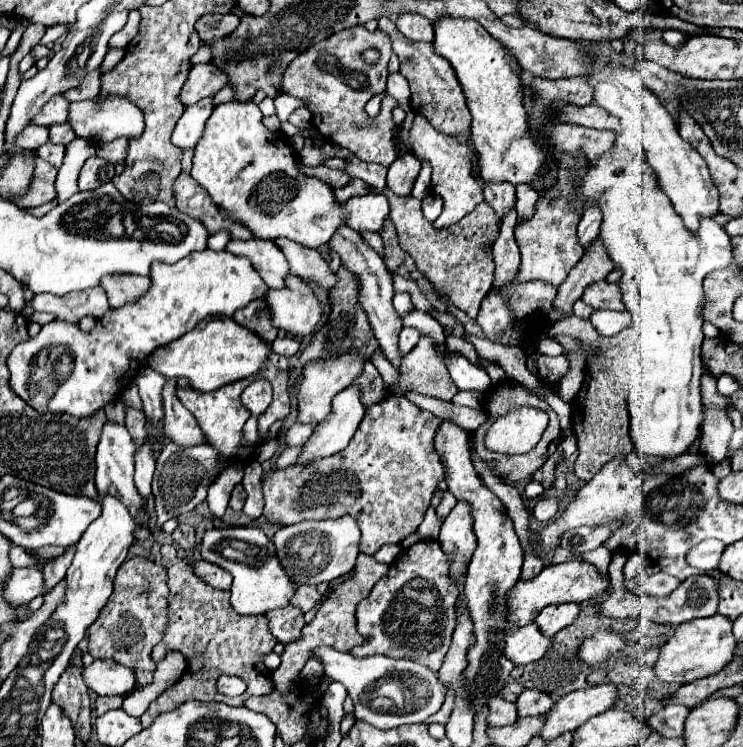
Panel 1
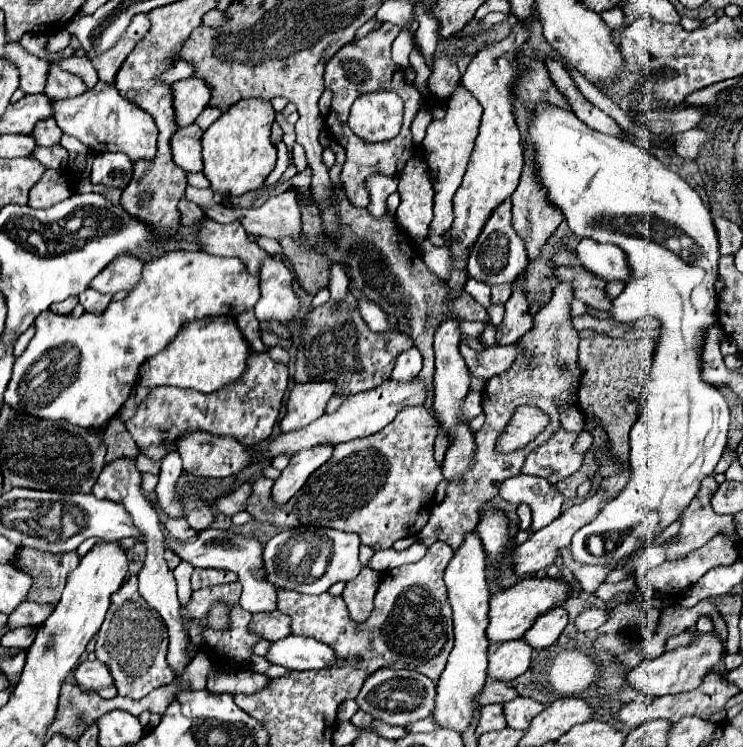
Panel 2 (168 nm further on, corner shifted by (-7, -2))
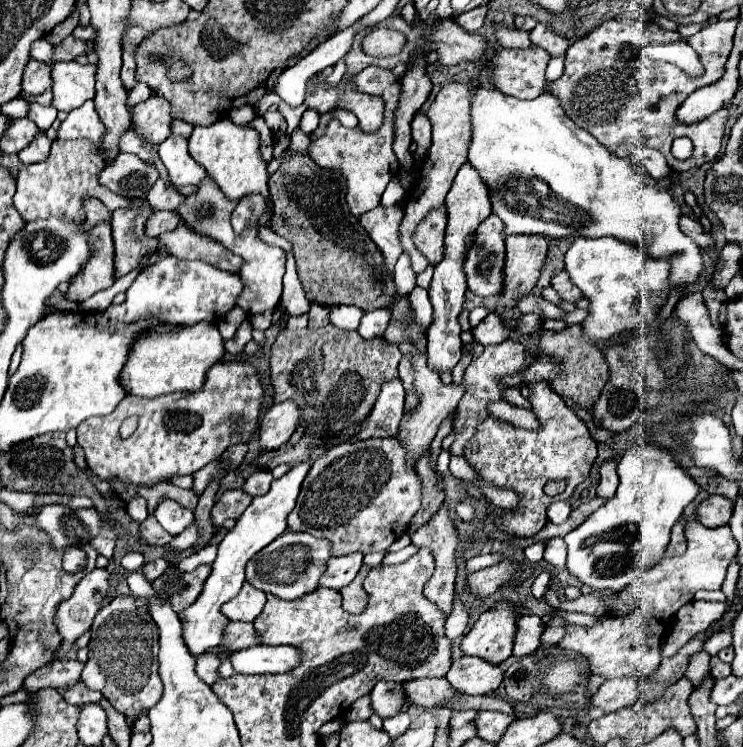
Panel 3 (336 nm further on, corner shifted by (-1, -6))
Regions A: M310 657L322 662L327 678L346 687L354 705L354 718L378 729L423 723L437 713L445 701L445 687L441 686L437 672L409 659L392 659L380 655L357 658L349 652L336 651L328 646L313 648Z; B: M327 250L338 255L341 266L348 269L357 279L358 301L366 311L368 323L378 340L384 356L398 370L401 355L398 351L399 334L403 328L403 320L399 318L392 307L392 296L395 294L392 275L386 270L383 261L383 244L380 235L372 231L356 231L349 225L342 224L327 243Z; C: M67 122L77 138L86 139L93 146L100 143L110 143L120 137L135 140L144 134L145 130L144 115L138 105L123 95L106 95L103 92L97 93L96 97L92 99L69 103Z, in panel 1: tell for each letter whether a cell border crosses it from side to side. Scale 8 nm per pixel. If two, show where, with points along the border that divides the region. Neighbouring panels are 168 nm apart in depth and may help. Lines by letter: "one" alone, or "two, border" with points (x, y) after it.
A: one
B: two, border (359, 231), (359, 234), (382, 256)
C: one

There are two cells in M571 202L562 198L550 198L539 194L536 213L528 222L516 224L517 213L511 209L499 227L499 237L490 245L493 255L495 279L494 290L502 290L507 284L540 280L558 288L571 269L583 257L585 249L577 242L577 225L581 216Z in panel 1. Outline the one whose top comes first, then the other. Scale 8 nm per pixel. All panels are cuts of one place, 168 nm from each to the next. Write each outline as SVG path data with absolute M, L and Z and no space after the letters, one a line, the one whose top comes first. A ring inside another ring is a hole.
M539 194L535 215L528 219L528 222L517 224L515 228L521 263L513 284L540 280L558 288L566 280L568 273L585 253L580 242L577 242L577 225L581 216L575 210L570 201Z
M513 208L503 219L495 244L490 245L495 268L494 290L502 290L503 286L512 284L518 275L521 253L515 238L516 217L517 213Z

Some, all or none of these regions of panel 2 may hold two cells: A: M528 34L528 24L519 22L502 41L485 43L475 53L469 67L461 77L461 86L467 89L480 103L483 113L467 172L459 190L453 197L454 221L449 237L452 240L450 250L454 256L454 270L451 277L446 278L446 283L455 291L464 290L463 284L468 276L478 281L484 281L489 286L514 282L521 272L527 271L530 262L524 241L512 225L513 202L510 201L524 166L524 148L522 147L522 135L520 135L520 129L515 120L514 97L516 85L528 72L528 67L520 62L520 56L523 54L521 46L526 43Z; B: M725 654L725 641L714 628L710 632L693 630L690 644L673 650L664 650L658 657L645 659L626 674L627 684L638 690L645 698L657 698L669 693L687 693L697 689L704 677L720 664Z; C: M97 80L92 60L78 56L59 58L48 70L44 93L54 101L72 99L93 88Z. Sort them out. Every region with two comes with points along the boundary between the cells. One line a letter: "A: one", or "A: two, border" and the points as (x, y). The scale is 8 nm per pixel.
A: two, border (509, 199), (503, 200), (490, 213), (470, 246), (465, 261), (468, 275)
B: one
C: two, border (55, 62), (58, 66), (77, 75), (88, 88)

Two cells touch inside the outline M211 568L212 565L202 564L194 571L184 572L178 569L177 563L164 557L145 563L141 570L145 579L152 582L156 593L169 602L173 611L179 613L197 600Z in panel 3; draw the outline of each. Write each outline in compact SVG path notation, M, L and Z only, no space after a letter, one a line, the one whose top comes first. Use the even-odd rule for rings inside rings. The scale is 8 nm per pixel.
M155 559L150 563L145 563L142 565L142 573L144 573L145 579L148 579L150 582L155 581L155 579L159 578L160 575L163 575L166 569L170 567L172 563L171 559Z
M172 562L163 575L152 581L152 586L160 597L169 602L173 611L179 613L197 600L211 568L212 565L202 564L194 571L184 572L178 569L177 563Z

